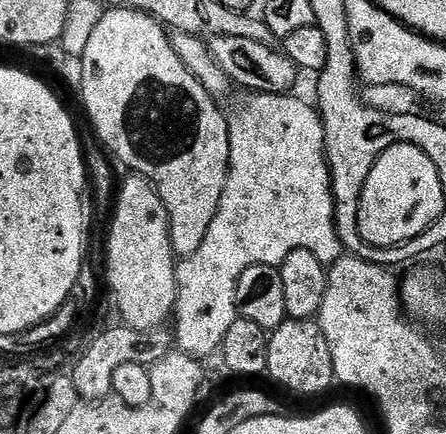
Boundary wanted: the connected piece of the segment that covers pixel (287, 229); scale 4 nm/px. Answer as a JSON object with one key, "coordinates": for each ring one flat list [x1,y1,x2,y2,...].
{"coordinates":[[252,92,249,97,236,110,236,115,228,118,228,135,230,136,230,164,228,165,228,179,226,188,222,192,222,200,218,204,218,212,214,212,214,220,210,220,210,232,206,232,206,240,202,240,202,245,198,247,198,252,194,252,189,258,177,261,176,264,176,308,174,311,174,346,179,353,188,354,192,358,207,360,211,354,215,355,224,343,226,332,230,332,230,324,237,320,236,313,236,289,238,280,242,280,242,272,246,268,255,266,275,266,280,267,290,256,290,252,295,250,309,250,322,260,322,264,327,268,332,263,342,257,342,247,340,237,336,231,334,221,334,207,332,205,332,176,328,169,328,156,324,152,324,121,320,118,320,111,315,106,302,104,296,100,291,93,286,94,265,94]]}

